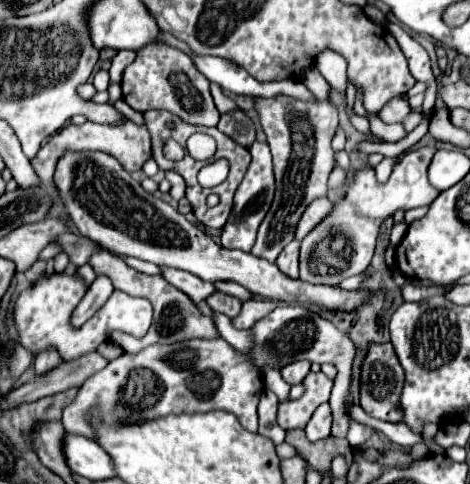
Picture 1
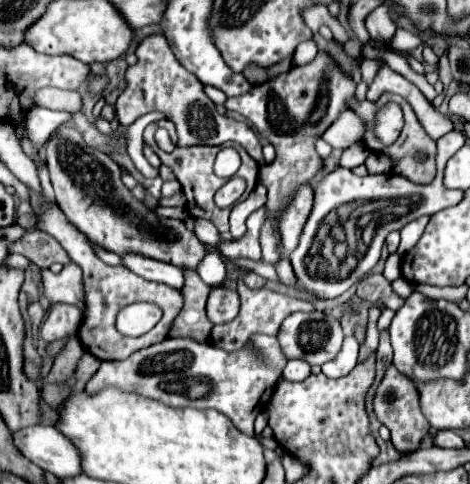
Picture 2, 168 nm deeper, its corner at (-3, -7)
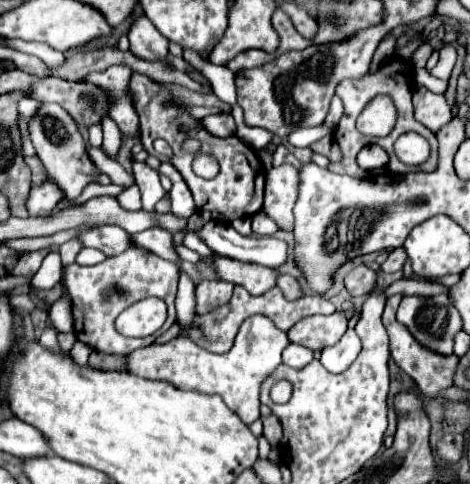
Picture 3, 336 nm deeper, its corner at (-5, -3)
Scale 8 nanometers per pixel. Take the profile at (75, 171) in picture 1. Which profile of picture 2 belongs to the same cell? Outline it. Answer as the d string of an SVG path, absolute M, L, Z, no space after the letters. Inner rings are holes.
M71 127L57 129L47 141L47 167L57 205L95 245L117 255L135 253L189 271L197 271L197 265L207 255L207 245L203 245L181 219L161 217L155 209L147 209L147 205L123 185L121 167L107 153L85 145L79 131Z

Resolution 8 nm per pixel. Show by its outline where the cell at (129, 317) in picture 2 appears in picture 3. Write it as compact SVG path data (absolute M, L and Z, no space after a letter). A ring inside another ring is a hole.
M147 297L143 301L127 307L123 311L123 315L117 317L117 325L123 325L123 335L125 337L147 337L147 335L153 335L157 329L161 329L165 319L167 319L167 307L165 307L165 303L161 299Z

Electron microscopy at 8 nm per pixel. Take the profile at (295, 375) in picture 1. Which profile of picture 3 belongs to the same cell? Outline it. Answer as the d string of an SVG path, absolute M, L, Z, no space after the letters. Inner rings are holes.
M291 343L285 351L283 351L283 363L293 367L293 369L299 369L299 367L305 367L307 363L311 363L313 359L313 351L303 347L303 345L295 345Z

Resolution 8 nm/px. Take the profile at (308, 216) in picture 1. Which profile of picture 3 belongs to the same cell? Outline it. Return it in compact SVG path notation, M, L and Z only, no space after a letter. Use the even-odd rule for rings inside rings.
M283 163L267 171L263 211L277 221L279 229L285 231L293 229L293 205L299 185L297 179L299 171L289 163Z

